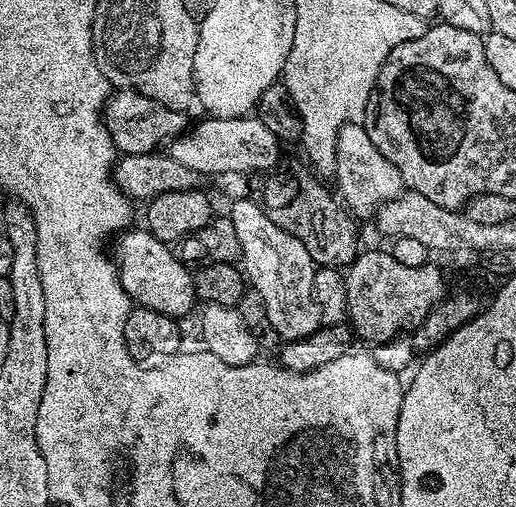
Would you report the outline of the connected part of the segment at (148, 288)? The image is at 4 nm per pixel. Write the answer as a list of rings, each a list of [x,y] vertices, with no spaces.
[[[124,231],[114,241],[116,244],[113,251],[115,267],[119,269],[119,281],[125,294],[138,307],[157,310],[157,314],[183,318],[197,304],[192,269],[176,253],[175,257],[171,253],[172,249],[161,243],[151,232],[131,231]]]

